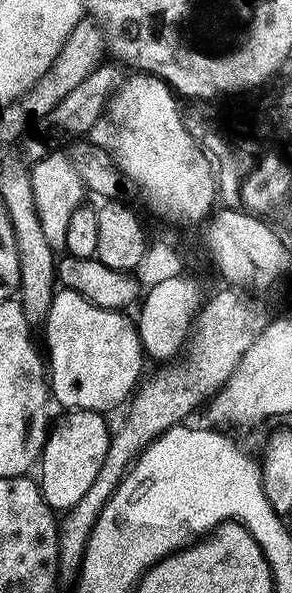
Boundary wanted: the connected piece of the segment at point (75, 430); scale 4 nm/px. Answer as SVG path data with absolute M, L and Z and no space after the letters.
M69 410L49 430L40 456L42 477L38 479L42 496L52 510L67 511L80 501L96 479L104 465L105 454L112 434L107 419L101 412L92 410Z

